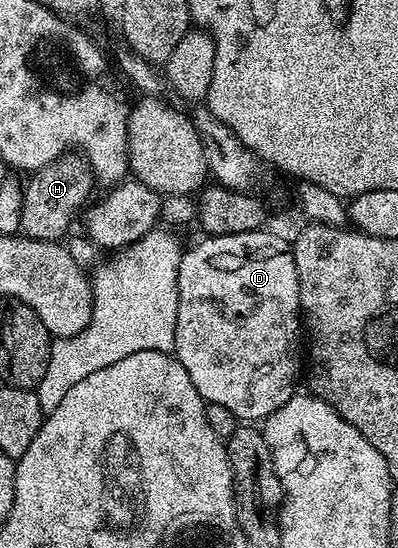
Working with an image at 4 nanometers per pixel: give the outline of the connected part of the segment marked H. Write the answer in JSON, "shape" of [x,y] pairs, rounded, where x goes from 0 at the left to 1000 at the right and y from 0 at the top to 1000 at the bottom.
{"shape":[[[173,276],[143,294],[88,310],[73,330],[58,332],[53,411],[58,431],[98,440],[151,440],[158,425],[181,411],[191,381],[209,383],[224,372],[236,325],[231,307],[198,277]]]}

